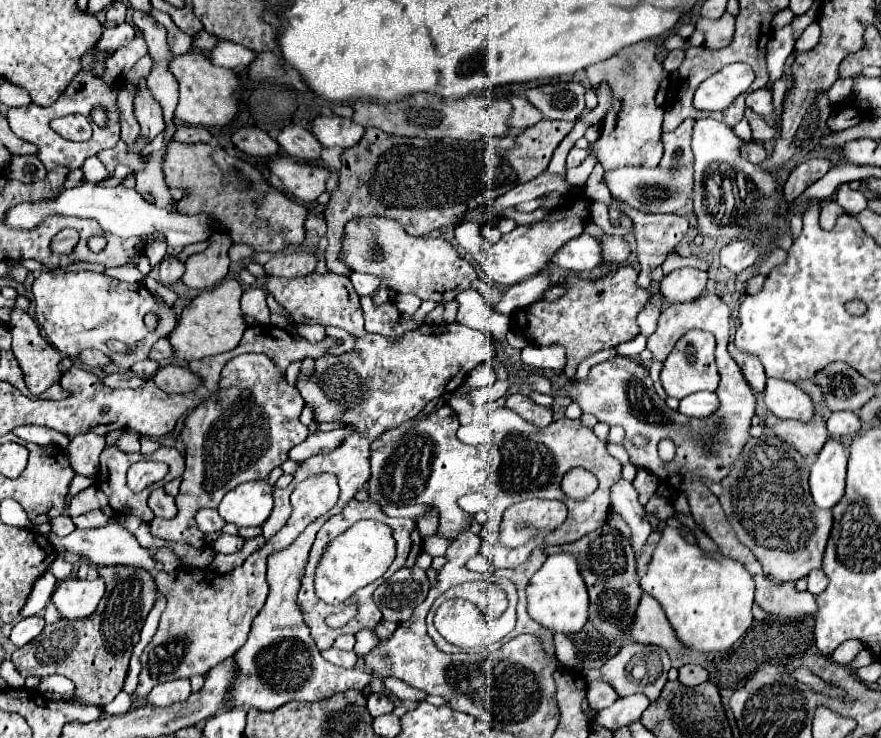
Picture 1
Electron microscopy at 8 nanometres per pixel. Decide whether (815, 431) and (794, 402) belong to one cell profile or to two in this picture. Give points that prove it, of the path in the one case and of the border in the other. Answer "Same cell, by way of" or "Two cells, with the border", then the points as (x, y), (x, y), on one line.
Two cells, with the border (768, 410), (774, 416), (781, 419), (811, 422), (812, 416), (815, 414), (814, 403), (811, 396), (806, 391), (803, 391), (796, 382)

